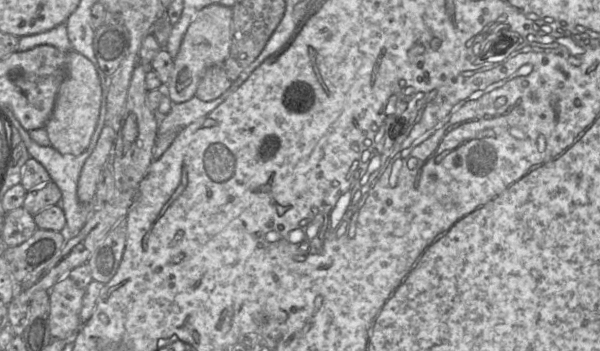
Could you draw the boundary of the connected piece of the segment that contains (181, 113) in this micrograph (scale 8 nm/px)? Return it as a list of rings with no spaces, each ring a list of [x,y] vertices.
[[[224,93],[210,102],[204,102],[196,96],[186,102],[177,104],[172,102],[171,111],[165,117],[159,118],[158,135],[171,131],[180,131],[213,111],[226,99],[227,94]]]

